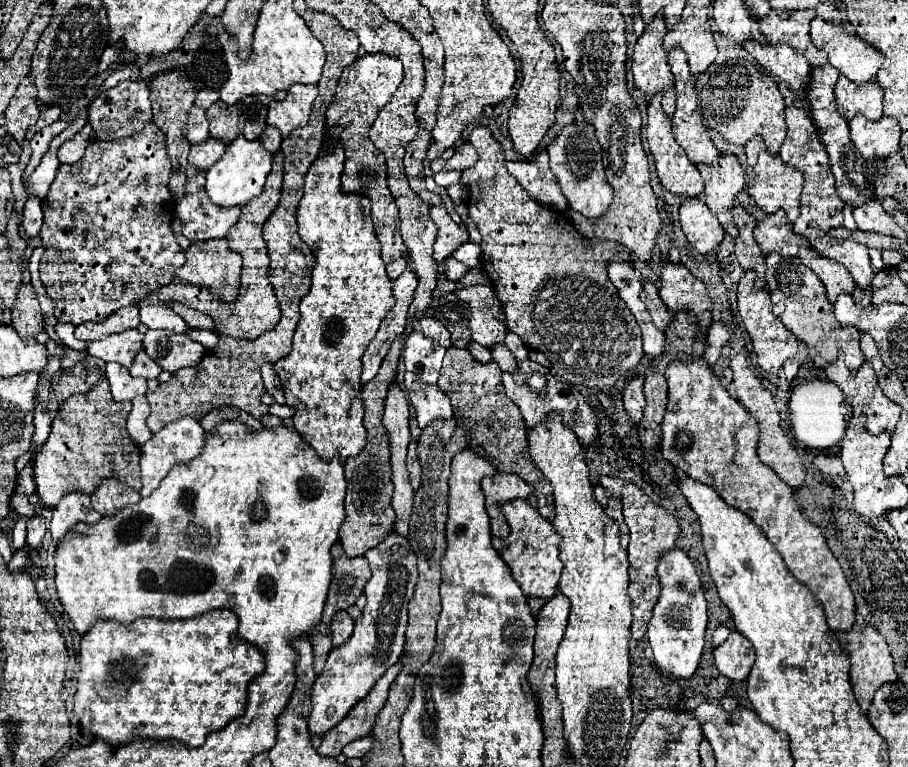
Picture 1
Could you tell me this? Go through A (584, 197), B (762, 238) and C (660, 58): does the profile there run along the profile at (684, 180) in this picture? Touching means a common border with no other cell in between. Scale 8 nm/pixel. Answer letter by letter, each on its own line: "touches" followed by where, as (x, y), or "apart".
A: apart
B: apart
C: touches (654, 95)

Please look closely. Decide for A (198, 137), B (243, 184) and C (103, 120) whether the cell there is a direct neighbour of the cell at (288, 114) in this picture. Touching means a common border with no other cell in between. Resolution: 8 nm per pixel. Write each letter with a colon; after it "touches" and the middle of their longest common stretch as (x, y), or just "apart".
A: apart
B: apart
C: apart

